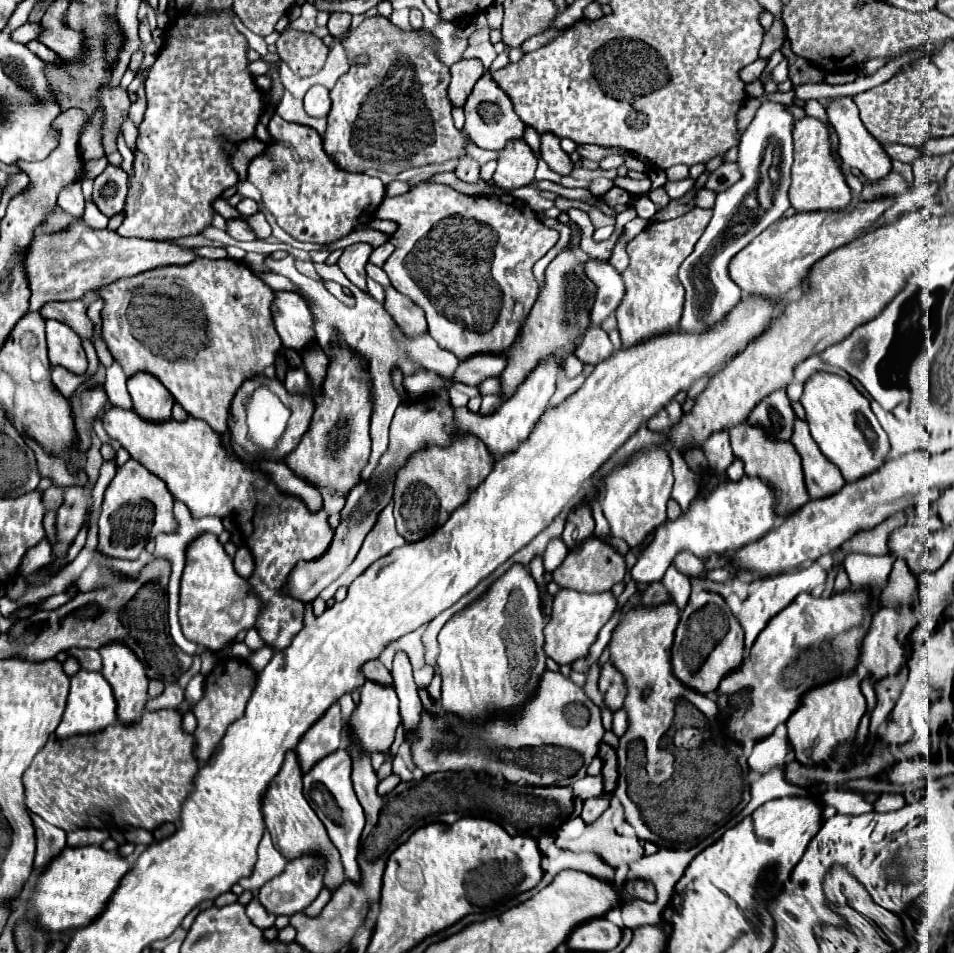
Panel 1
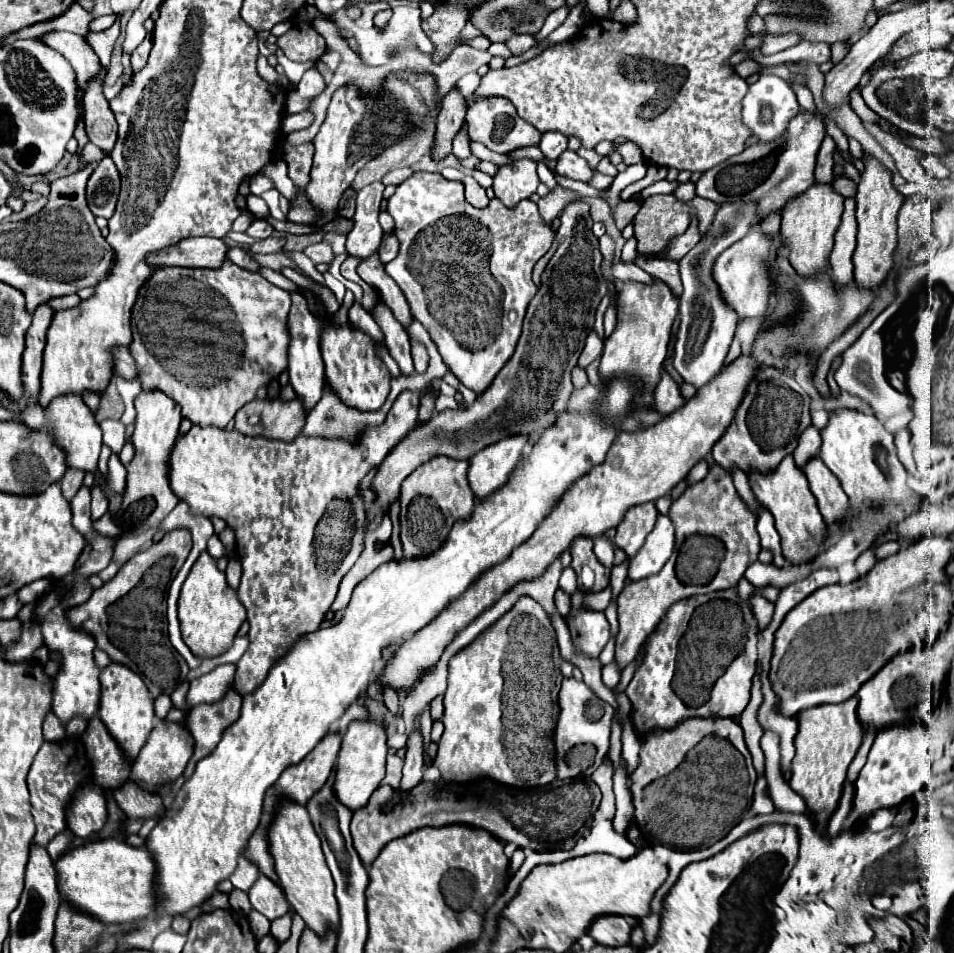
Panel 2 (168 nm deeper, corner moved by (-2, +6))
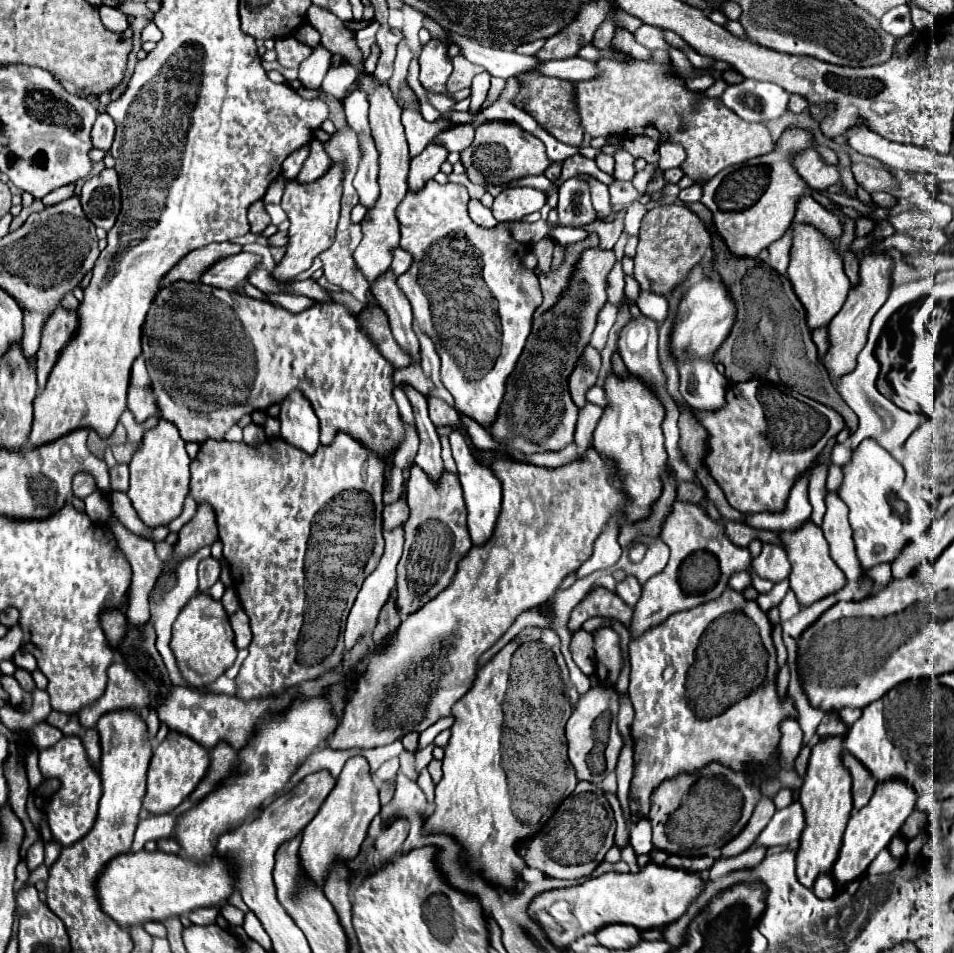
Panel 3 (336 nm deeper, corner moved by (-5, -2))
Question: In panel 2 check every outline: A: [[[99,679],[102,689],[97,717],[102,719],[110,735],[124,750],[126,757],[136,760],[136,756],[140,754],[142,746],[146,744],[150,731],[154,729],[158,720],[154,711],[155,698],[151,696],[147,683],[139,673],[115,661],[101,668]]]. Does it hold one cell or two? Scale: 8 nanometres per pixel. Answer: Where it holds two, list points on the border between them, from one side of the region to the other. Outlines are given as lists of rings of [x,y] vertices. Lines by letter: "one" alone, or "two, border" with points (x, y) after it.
A: one

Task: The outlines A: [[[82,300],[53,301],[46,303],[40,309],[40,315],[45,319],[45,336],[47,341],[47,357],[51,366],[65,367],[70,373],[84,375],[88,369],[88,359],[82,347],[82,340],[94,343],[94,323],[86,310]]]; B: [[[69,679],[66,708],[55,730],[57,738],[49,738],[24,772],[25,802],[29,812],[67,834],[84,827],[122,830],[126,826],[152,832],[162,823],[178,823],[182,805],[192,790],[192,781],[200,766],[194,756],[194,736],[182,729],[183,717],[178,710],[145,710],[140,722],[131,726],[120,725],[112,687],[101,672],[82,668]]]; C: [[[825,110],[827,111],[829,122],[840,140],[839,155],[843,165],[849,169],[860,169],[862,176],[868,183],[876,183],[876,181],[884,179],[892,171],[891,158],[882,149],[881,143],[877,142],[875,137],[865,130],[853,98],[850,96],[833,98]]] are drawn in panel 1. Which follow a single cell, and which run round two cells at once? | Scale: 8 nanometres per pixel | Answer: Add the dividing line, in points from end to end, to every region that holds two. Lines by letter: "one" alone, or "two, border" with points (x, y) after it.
A: two, border (45, 320), (54, 319), (65, 322), (81, 338)
B: two, border (117, 722), (92, 734), (72, 735), (66, 739), (57, 738)
C: one

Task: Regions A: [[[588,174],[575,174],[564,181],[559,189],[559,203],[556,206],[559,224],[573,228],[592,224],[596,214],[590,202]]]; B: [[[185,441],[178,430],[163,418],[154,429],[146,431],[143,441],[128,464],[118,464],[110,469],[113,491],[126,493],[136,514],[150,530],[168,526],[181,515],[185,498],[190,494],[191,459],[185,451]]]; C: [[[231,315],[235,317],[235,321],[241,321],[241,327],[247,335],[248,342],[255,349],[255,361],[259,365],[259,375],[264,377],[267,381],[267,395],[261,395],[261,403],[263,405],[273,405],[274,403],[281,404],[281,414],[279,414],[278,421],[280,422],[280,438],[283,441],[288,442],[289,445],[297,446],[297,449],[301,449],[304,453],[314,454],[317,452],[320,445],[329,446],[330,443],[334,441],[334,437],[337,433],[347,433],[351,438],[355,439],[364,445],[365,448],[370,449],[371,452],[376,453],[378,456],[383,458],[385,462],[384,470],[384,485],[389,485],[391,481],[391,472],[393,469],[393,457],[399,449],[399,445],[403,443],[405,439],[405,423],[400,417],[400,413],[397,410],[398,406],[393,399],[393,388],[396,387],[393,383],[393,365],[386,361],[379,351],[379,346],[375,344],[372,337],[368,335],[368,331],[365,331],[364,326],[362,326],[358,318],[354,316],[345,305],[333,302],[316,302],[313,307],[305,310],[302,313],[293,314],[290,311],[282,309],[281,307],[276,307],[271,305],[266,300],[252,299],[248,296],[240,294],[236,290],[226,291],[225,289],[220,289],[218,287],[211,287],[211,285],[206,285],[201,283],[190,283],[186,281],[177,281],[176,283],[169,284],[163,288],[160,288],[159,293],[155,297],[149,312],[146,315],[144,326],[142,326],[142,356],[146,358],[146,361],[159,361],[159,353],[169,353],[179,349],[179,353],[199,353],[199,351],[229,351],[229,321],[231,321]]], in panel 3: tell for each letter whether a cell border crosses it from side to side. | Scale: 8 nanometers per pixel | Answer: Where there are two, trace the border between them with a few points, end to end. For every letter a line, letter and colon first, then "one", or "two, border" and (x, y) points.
A: one
B: two, border (128, 464), (129, 486), (126, 492)
C: two, border (280, 403), (294, 389), (299, 391), (311, 405), (312, 411), (318, 420), (320, 444)

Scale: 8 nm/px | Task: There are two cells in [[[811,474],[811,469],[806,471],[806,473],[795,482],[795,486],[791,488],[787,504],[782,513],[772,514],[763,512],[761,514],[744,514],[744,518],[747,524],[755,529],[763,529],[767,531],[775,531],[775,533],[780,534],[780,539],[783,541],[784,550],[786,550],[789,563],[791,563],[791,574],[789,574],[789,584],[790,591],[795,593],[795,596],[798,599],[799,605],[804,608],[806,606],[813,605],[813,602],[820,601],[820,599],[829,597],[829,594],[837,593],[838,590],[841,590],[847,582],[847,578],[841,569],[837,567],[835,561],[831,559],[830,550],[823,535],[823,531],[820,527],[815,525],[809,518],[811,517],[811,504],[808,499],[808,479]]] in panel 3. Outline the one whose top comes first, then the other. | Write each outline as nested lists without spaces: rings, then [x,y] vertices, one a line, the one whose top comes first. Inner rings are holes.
[[[811,469],[795,482],[791,488],[787,504],[782,513],[772,514],[763,512],[761,514],[744,514],[747,524],[755,529],[775,531],[781,534],[783,531],[796,530],[796,528],[810,521],[811,504],[808,499],[808,479]]]
[[[811,520],[796,530],[783,531],[780,534],[786,550],[789,563],[791,563],[791,574],[789,574],[790,591],[795,593],[799,605],[804,608],[813,605],[813,602],[829,597],[829,594],[837,593],[847,582],[847,578],[835,561],[831,559],[830,550],[820,527]]]

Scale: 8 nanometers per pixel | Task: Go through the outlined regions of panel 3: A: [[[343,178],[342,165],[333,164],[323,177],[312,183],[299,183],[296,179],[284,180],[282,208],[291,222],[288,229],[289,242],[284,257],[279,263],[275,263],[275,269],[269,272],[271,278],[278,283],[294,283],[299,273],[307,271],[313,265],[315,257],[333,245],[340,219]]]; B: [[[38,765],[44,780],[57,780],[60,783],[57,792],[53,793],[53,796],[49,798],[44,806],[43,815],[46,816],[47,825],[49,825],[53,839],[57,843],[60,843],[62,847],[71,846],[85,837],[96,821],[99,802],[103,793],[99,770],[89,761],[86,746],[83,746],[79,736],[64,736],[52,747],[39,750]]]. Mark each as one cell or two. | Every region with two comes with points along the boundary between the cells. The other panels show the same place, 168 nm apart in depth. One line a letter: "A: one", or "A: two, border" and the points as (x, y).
A: one
B: one

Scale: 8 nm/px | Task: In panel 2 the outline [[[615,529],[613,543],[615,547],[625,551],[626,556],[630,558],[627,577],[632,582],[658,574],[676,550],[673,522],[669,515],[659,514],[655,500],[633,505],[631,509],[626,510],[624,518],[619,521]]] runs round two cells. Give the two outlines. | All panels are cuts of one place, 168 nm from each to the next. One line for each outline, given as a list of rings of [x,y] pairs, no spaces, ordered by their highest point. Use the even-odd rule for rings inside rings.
[[[646,501],[626,510],[624,518],[615,528],[615,547],[625,551],[628,558],[634,557],[646,542],[646,536],[654,529],[659,516],[656,501]]]
[[[659,514],[646,542],[630,558],[627,577],[633,582],[658,574],[676,550],[675,543],[675,527],[670,516]]]

